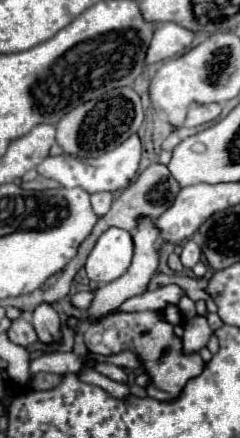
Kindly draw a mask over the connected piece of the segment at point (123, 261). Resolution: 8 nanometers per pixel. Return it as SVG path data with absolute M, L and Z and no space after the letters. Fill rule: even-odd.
M110 227L98 237L94 249L88 255L84 265L86 275L96 283L106 285L118 279L130 267L132 255L134 255L132 235L124 229Z

